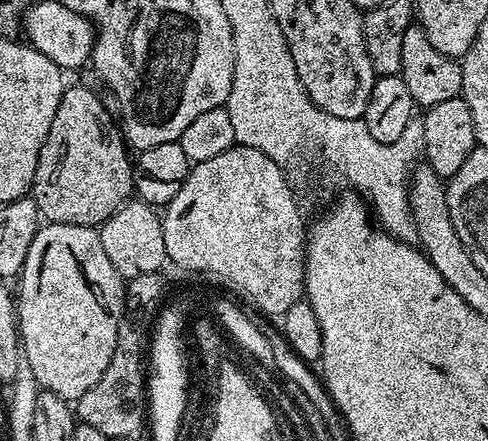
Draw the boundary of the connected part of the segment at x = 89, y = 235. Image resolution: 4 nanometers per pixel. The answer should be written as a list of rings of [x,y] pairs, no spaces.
[[[46,223],[39,226],[32,249],[28,249],[16,287],[18,333],[35,381],[43,391],[56,393],[67,401],[77,401],[92,389],[92,385],[96,385],[96,381],[100,381],[100,377],[104,377],[104,369],[108,369],[108,361],[112,361],[122,310],[126,307],[122,275],[112,269],[112,261],[108,261],[95,228]]]

